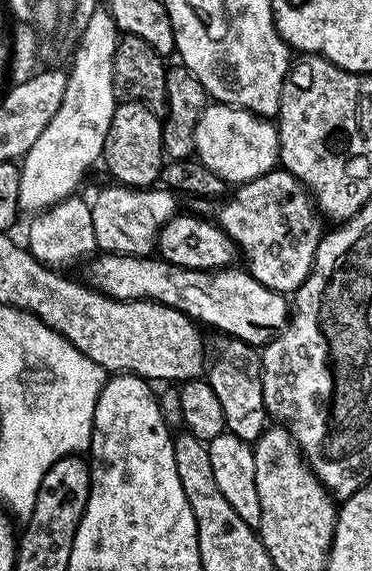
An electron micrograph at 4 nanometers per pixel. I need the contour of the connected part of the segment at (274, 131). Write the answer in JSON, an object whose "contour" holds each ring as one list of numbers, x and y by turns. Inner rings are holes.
{"contour":[[211,102,199,114,194,155,228,185,238,186,272,171,279,164,279,130,270,119,245,108]]}

